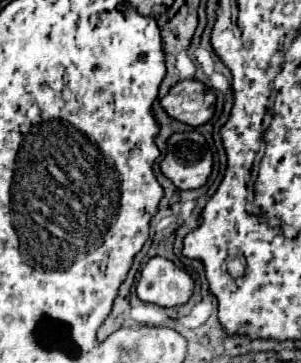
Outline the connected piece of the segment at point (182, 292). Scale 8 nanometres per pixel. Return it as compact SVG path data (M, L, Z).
M153 256L141 270L137 282L137 298L157 306L185 304L193 294L193 280L171 260Z

